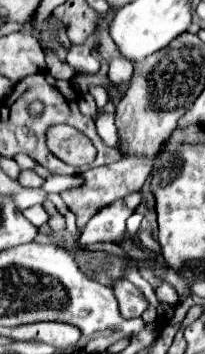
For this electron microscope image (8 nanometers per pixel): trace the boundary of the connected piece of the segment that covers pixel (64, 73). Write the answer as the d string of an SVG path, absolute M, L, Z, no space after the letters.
M51 49L45 51L46 69L55 79L69 81L74 75L74 69Z

